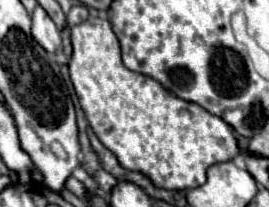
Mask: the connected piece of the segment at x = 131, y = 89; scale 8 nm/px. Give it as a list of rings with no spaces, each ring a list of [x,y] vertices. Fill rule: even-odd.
[[[90,17],[84,23],[74,25],[72,47],[74,55],[70,61],[70,79],[80,99],[80,107],[92,131],[98,135],[102,145],[120,159],[122,167],[148,175],[156,187],[192,189],[206,181],[206,169],[210,165],[236,157],[236,133],[220,117],[210,115],[196,103],[172,95],[156,79],[124,67],[120,57],[120,43],[108,19]]]

